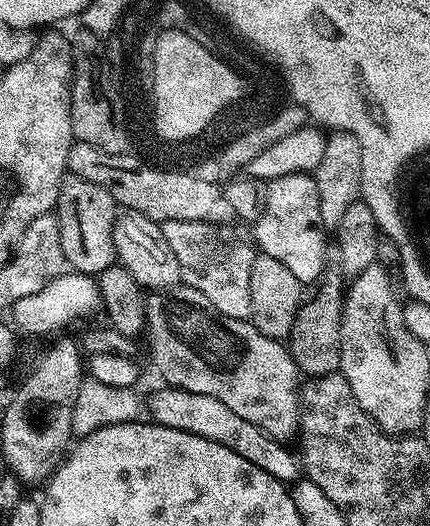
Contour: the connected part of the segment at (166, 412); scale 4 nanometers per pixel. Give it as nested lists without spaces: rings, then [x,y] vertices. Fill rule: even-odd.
[[[163,388],[163,391],[151,402],[150,421],[169,428],[177,428],[189,432],[193,436],[201,436],[205,440],[213,440],[229,452],[237,452],[237,456],[245,456],[249,464],[257,464],[261,472],[269,472],[269,476],[278,482],[291,484],[300,477],[301,463],[294,453],[286,450],[284,443],[278,438],[270,438],[259,426],[249,424],[249,420],[237,416],[237,412],[225,408],[219,400],[211,396],[201,396],[195,392],[185,392],[174,388]]]

